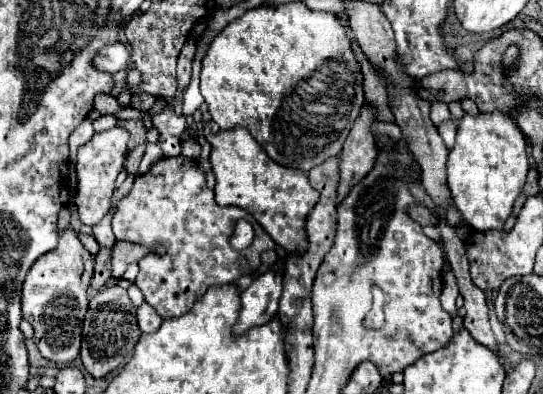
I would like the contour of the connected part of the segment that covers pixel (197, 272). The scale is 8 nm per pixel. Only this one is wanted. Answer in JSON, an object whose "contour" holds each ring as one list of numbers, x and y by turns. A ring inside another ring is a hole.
{"contour":[[176,156,176,158,160,158,146,174,138,176,132,184,132,190,118,202,118,210,114,212,112,218,112,228,116,238,132,242,132,244,144,244,144,246,152,246,152,244,162,244,166,248,164,256,158,254,146,254,138,266,138,278,136,278,136,286,142,290,144,300,158,312,158,316,162,320,168,318,178,318,182,314,186,314,192,308,192,302,198,300,208,288,212,286,222,286,228,284,232,280,236,280,240,276,240,258,246,258,248,262,252,262,254,252,264,252,264,250,276,250,274,240,262,230,262,226,258,226,258,222,254,222,254,218,250,214,246,214,240,208,222,208,216,204,214,200,214,190,210,190,206,186,206,176,202,174,198,160,188,158,188,156],[238,220,248,220,254,228,254,240,248,246,246,252,238,252,230,246,230,236,234,232,234,224]]}

